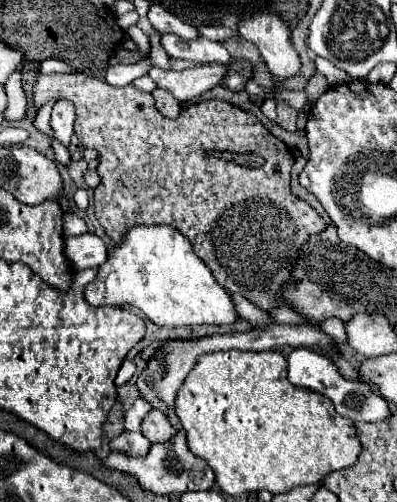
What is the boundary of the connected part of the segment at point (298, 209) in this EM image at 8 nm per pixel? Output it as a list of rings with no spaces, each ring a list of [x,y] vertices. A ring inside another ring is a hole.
[[[52,73],[52,75],[40,75],[38,81],[34,83],[34,107],[40,109],[46,101],[72,101],[76,107],[76,123],[74,123],[74,133],[78,137],[78,141],[86,147],[86,149],[94,149],[98,151],[98,175],[102,177],[102,185],[98,189],[94,189],[94,205],[96,205],[96,219],[100,221],[100,225],[106,229],[108,237],[112,241],[120,239],[126,227],[132,225],[170,225],[174,229],[178,229],[184,237],[190,239],[194,253],[204,261],[204,265],[212,271],[212,275],[216,277],[216,281],[230,293],[238,293],[242,297],[246,297],[250,303],[254,303],[256,307],[282,307],[282,299],[280,299],[280,285],[290,279],[290,267],[296,261],[296,253],[300,249],[300,245],[304,241],[308,241],[310,235],[320,233],[326,227],[326,221],[302,199],[298,199],[292,189],[290,189],[290,169],[294,165],[294,157],[290,153],[290,149],[276,139],[262,123],[258,117],[242,111],[240,107],[228,103],[228,101],[220,101],[220,99],[212,99],[212,101],[200,101],[200,103],[192,103],[188,109],[184,109],[178,119],[168,119],[164,117],[156,105],[154,105],[154,97],[150,93],[142,93],[138,89],[134,89],[132,85],[126,87],[112,87],[100,79],[82,75],[82,73]]]

